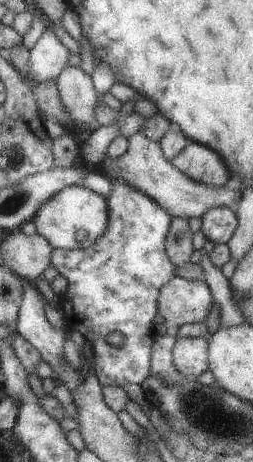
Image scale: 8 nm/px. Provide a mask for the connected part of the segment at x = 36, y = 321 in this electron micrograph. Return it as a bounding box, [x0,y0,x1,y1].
[16,280,84,393]

